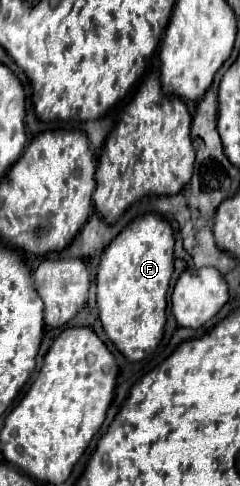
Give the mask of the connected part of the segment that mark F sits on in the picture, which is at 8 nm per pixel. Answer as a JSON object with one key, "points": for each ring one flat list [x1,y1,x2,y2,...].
{"points":[[143,214,133,218,103,250,99,268,97,268,97,308,101,324,109,336,109,340,123,352,131,362,143,360,145,356,153,354,159,340,163,338,165,326,165,306,167,306,167,290,173,274,173,248,175,236,173,228,167,220,157,214]]}

